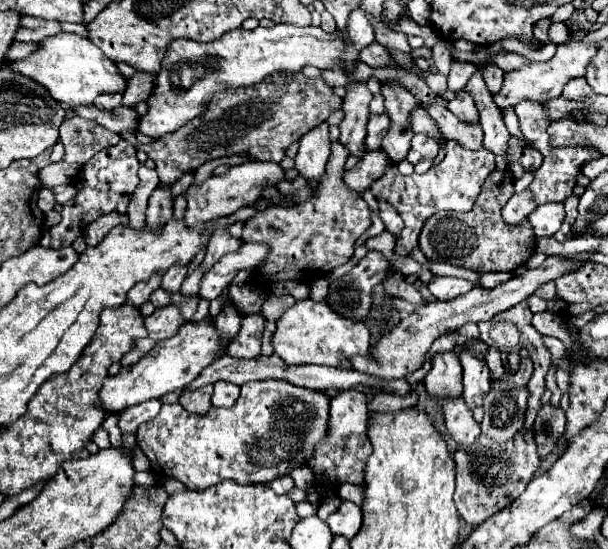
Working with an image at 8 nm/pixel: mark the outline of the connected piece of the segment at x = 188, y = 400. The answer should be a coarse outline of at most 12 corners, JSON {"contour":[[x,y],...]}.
{"contour":[[213,384],[183,390],[179,404],[205,414],[211,408]]}

